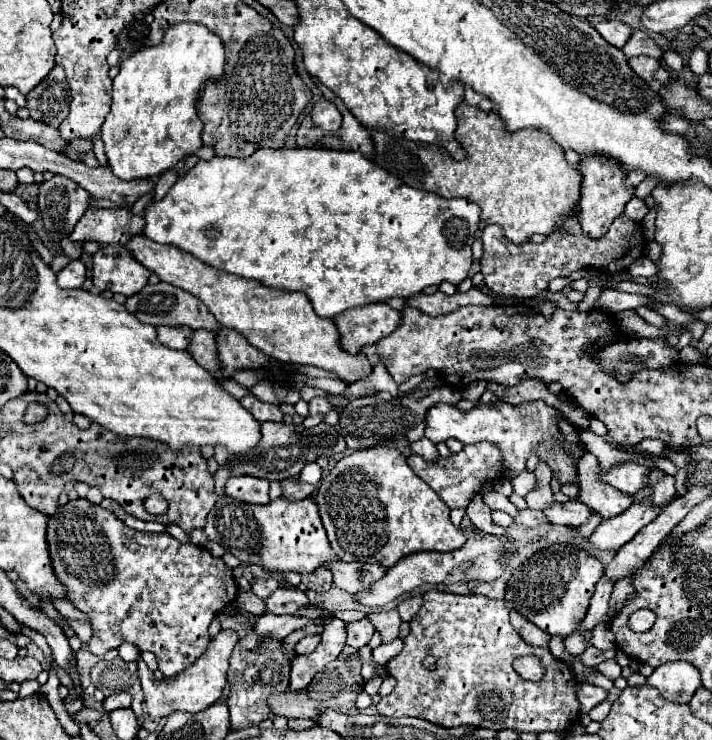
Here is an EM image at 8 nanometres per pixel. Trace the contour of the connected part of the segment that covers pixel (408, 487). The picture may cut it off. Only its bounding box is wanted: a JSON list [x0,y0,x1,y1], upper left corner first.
[315,448,465,568]

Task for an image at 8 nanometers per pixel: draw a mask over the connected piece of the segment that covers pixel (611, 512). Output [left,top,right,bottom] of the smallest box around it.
[579,452,633,518]

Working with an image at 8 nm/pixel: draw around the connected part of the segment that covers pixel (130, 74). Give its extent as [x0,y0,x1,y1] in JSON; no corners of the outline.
[101,22,225,180]

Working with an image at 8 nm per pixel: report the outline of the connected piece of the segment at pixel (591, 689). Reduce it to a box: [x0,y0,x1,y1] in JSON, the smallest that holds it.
[577,684,607,714]

